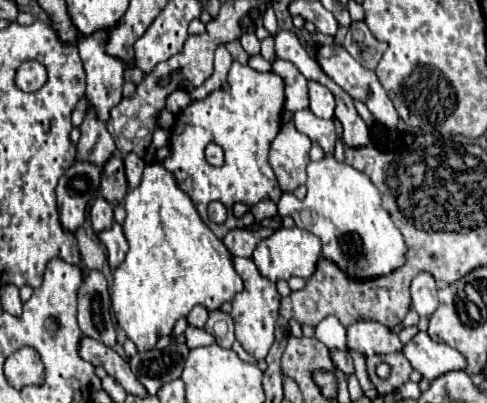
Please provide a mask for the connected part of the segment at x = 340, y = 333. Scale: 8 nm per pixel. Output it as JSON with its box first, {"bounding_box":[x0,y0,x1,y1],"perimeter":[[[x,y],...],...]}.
{"bounding_box":[314,316,346,350],"perimeter":[[[328,316],[324,318],[318,326],[316,326],[316,334],[314,334],[320,342],[324,342],[330,350],[346,350],[346,328],[338,322],[338,318]]]}

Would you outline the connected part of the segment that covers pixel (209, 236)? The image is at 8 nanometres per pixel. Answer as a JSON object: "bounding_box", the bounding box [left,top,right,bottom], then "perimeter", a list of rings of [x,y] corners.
{"bounding_box":[110,128,244,352],"perimeter":[[[158,128],[146,150],[152,156],[152,160],[146,160],[142,182],[140,186],[132,188],[124,198],[126,220],[122,226],[130,250],[124,262],[114,270],[114,284],[110,294],[118,326],[138,346],[140,352],[150,350],[154,346],[154,340],[158,340],[158,336],[170,334],[176,320],[188,316],[188,312],[194,306],[202,304],[208,312],[214,312],[224,302],[232,302],[232,298],[244,290],[244,282],[234,270],[232,254],[228,252],[228,248],[224,248],[222,240],[200,220],[200,214],[196,212],[190,196],[182,192],[182,188],[176,184],[176,178],[156,158],[156,150],[164,146],[168,146],[168,132]]]}

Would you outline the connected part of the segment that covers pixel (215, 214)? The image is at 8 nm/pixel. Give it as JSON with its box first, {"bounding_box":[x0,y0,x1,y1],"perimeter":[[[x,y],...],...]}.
{"bounding_box":[208,201,228,224],"perimeter":[[[213,201],[208,205],[208,215],[210,221],[222,224],[227,219],[228,211],[221,202]]]}

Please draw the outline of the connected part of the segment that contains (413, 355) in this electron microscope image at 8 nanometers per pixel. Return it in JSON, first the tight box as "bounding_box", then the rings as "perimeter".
{"bounding_box":[402,332,466,380],"perimeter":[[[418,332],[408,344],[404,344],[402,354],[426,380],[434,380],[450,370],[466,368],[466,360],[458,350],[448,344],[436,344],[426,332]]]}

